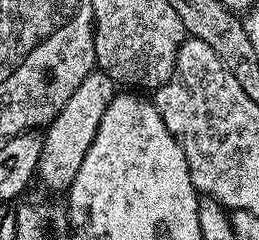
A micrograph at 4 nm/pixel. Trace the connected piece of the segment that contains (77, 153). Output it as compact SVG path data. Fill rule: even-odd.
M95 69L92 73L88 73L88 77L84 77L84 81L80 81L76 93L68 97L68 105L64 105L64 109L60 109L60 113L56 113L56 117L45 128L36 179L50 190L47 192L69 192L72 181L76 181L76 173L80 173L84 153L88 153L88 145L92 145L96 137L96 129L100 127L104 109L108 109L115 94L116 84L113 80L99 69Z

